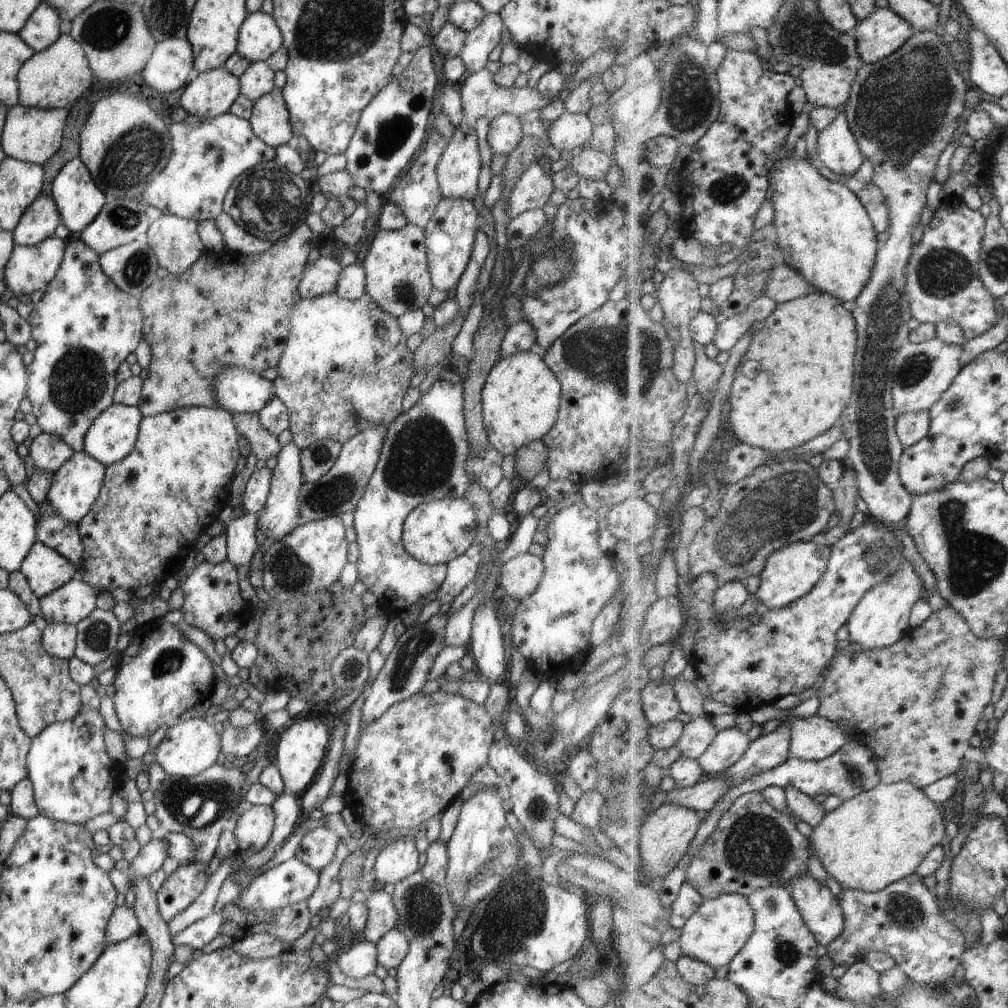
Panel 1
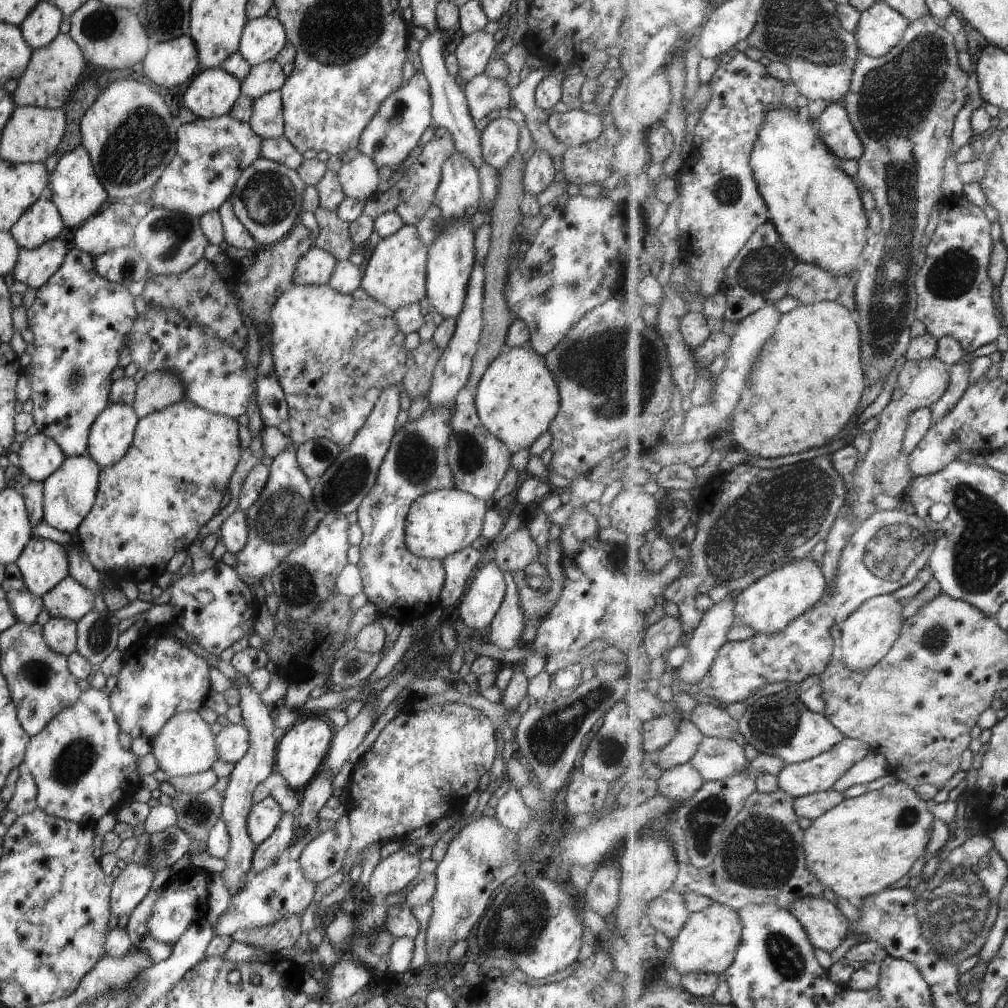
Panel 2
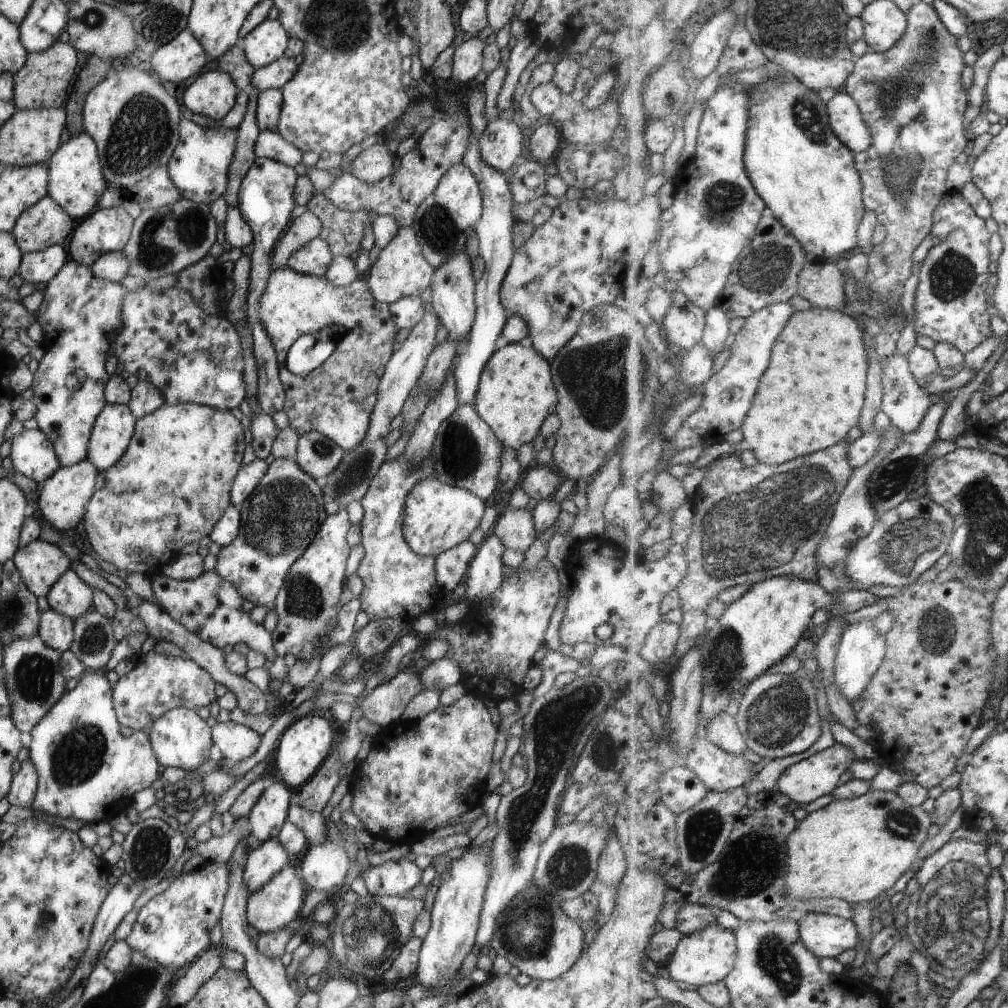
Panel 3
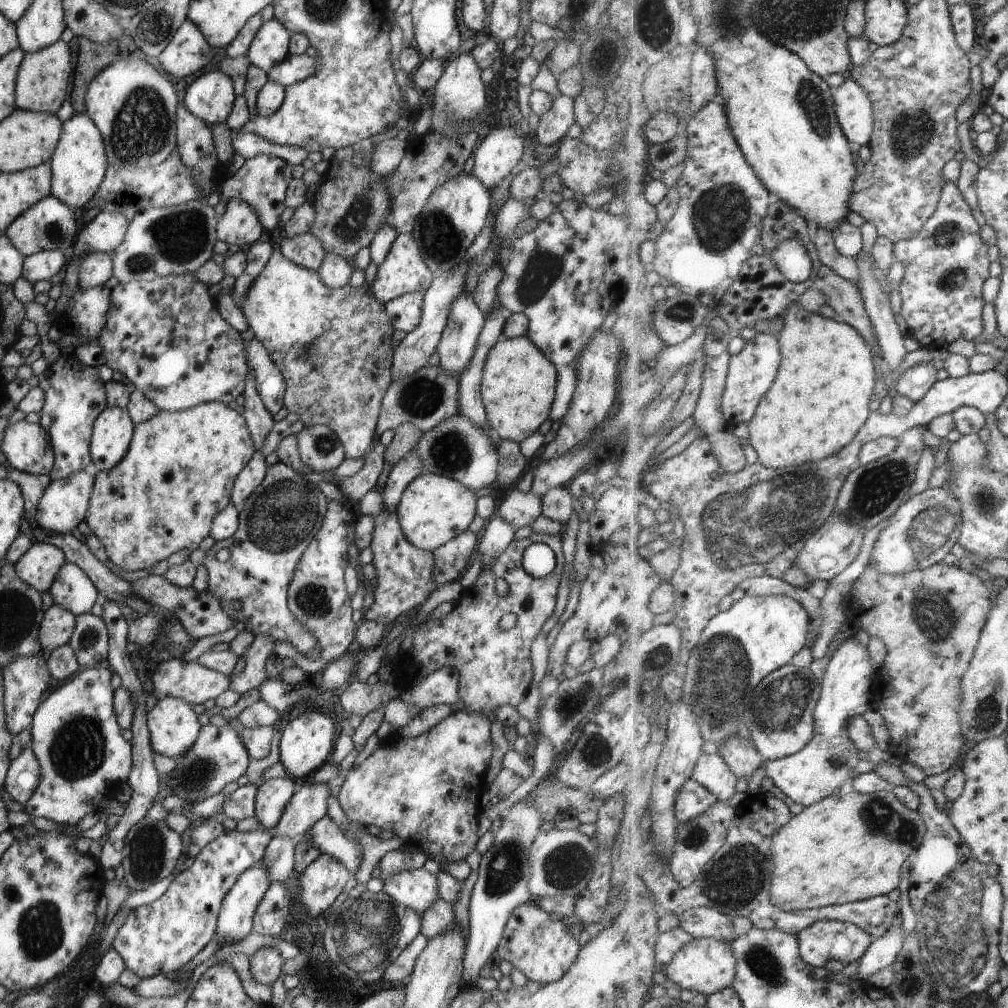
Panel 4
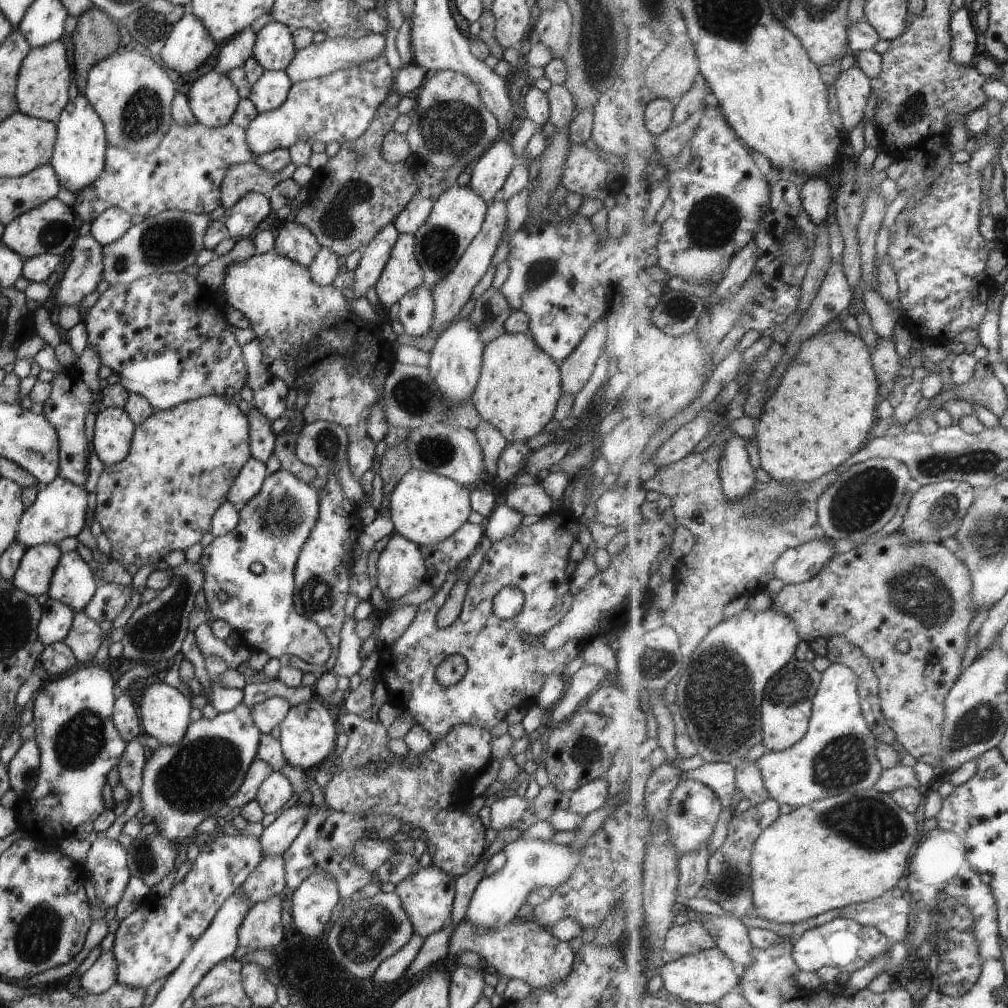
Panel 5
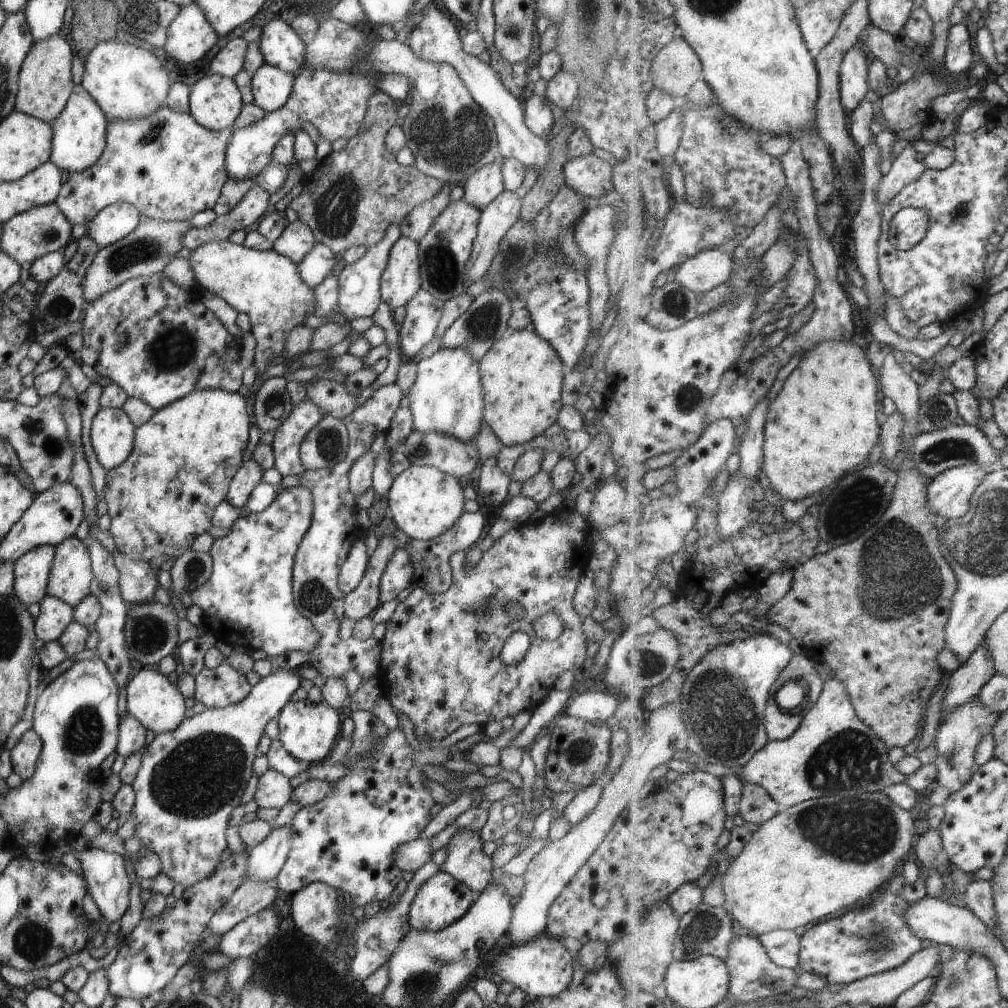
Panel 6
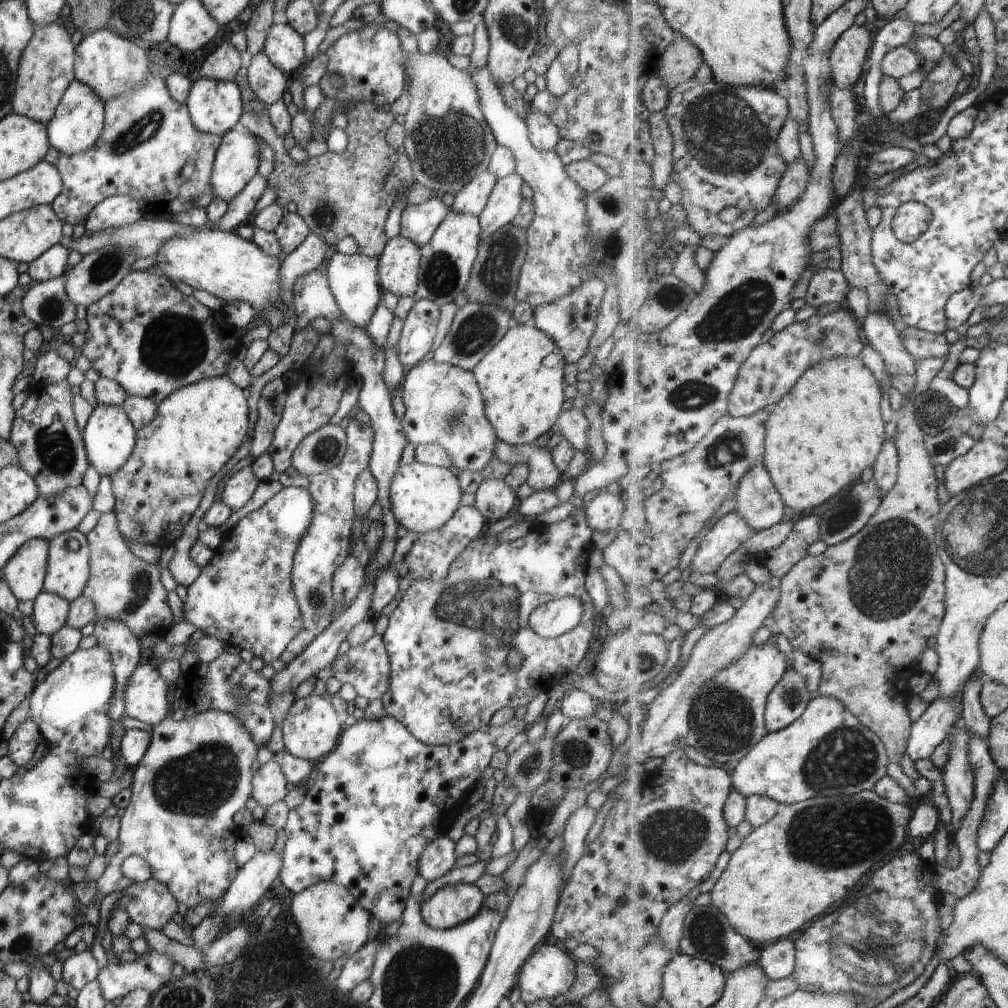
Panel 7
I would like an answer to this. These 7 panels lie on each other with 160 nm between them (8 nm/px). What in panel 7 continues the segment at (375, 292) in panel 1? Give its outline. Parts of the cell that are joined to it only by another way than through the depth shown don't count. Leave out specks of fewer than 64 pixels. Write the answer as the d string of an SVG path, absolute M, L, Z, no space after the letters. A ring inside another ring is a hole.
M400 234L388 237L378 256L377 276L380 286L397 298L415 296L419 259L420 250L416 243Z

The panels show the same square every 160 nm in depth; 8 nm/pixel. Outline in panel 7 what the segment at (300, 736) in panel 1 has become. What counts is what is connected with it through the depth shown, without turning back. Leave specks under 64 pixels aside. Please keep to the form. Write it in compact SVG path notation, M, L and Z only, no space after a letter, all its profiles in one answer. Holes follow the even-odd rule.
M309 694L295 699L280 724L284 750L294 757L316 763L336 745L343 727L342 718L321 696Z

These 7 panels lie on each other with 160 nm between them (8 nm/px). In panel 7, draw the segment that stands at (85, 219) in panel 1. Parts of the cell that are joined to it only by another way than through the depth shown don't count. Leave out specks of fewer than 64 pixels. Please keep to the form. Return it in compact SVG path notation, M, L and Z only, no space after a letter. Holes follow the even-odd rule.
M73 79L61 95L61 98L53 111L51 120L46 124L48 143L59 153L66 155L74 155L87 150L95 144L97 137L101 134L104 117L104 102L95 94L94 90L89 88L89 86Z

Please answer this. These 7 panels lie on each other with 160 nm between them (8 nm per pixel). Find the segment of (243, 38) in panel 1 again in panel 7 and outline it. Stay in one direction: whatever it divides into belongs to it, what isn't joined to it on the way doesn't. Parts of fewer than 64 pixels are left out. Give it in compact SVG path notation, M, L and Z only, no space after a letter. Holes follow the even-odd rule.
M276 20L268 28L262 51L273 66L290 75L295 74L305 62L303 37L284 20Z

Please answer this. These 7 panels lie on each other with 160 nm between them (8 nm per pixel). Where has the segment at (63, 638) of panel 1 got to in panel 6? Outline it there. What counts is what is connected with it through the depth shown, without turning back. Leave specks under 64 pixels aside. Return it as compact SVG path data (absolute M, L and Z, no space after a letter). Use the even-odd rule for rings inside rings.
M47 594L38 604L40 609L34 618L34 636L44 643L58 640L63 629L74 620L73 607Z

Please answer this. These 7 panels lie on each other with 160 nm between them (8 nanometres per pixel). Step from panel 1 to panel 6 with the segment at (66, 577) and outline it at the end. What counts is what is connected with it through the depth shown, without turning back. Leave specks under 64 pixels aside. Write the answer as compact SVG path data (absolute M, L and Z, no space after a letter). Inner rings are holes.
M39 545L16 558L12 592L21 604L39 602L46 595L55 549L53 545Z

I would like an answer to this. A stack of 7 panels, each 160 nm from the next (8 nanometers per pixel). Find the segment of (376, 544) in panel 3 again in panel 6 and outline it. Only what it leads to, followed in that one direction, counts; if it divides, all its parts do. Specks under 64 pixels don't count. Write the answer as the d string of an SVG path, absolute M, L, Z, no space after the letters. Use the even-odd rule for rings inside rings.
M397 546L380 576L378 586L379 605L393 600L405 587L412 586L412 574L413 567L408 552Z

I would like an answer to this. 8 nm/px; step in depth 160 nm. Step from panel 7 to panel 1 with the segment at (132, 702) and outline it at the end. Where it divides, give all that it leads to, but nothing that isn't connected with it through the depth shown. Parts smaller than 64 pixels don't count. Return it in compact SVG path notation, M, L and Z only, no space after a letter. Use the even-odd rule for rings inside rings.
M209 719L177 720L167 727L163 739L155 749L154 760L165 772L165 776L191 778L215 763L220 752L220 736Z

